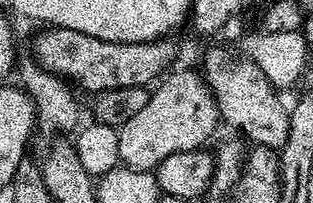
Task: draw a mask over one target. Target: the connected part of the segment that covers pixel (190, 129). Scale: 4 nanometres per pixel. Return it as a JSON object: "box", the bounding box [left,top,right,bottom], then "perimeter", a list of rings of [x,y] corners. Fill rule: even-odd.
{"box":[118,69,221,171],"perimeter":[[[198,69],[174,70],[150,91],[145,108],[118,128],[119,161],[122,165],[134,170],[154,171],[161,160],[165,160],[165,156],[173,156],[173,152],[206,147],[215,129],[221,126],[217,100],[202,73]]]}

